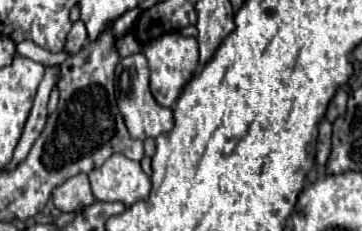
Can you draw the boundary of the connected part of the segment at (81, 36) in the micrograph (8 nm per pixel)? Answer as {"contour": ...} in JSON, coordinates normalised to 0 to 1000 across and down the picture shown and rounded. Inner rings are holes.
{"contour":[[[207,95],[196,139],[185,147],[185,173],[180,173],[180,199],[174,199],[174,225],[185,225],[191,242],[207,242],[229,199],[240,190],[240,130],[229,113],[229,95]]]}

